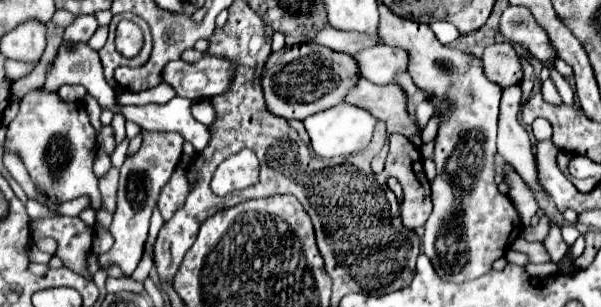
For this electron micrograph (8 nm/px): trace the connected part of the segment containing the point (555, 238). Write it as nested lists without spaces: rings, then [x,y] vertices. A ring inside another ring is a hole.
[[[551,222],[551,232],[549,232],[549,236],[545,238],[543,244],[545,244],[547,252],[551,254],[553,262],[561,262],[563,256],[567,254],[567,250],[569,250],[569,246],[563,242],[561,230],[559,230],[559,226],[555,226],[555,222]]]

